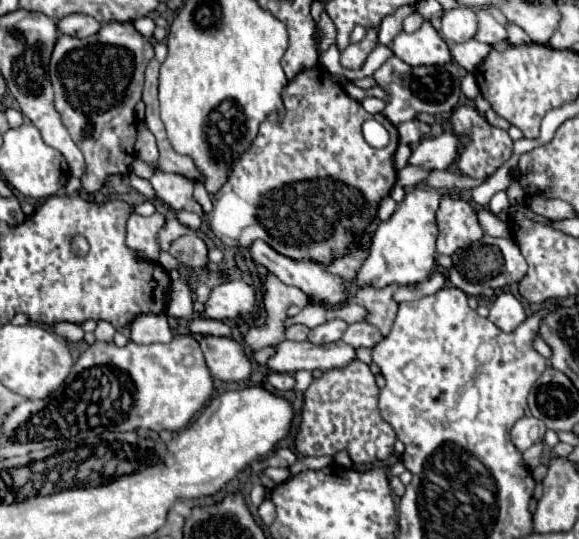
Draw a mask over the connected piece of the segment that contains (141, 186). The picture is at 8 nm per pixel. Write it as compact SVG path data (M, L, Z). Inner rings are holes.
M129 174L129 186L133 186L137 192L141 192L145 198L149 198L149 200L153 200L155 198L155 190L151 188L151 184L147 182L147 180L143 180L143 178L131 178L131 174Z

